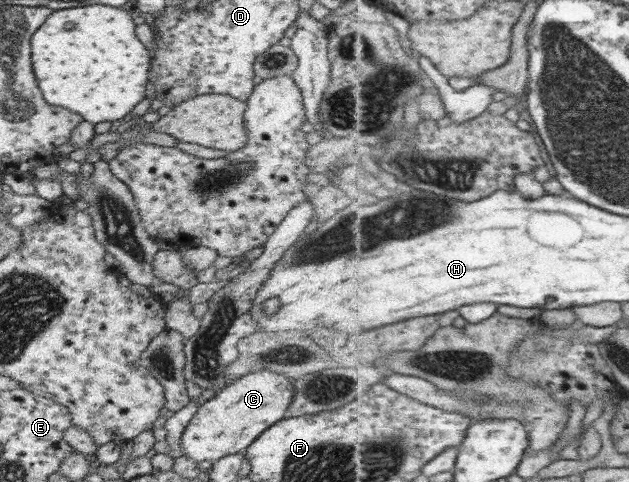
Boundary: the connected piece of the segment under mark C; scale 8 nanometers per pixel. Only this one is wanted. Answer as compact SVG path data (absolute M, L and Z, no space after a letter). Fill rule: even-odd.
M270 370L250 372L230 381L211 399L199 405L185 425L178 442L182 456L197 463L205 460L213 462L246 450L265 428L285 418L293 394L293 381L293 378Z

